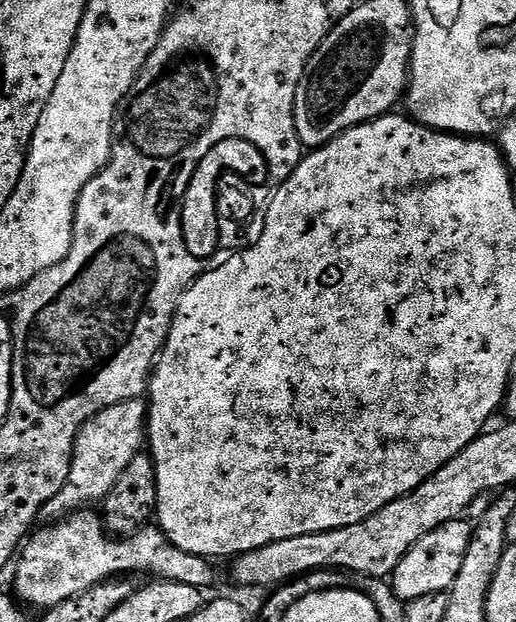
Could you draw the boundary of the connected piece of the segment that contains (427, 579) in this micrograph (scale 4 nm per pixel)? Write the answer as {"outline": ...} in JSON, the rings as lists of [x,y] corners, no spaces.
{"outline":[[[465,520],[449,521],[436,531],[424,535],[400,559],[400,563],[395,567],[392,574],[394,581],[394,593],[402,603],[412,599],[420,599],[420,595],[432,595],[433,593],[446,593],[452,587],[456,575],[460,575],[460,563],[464,563],[464,555],[470,546],[471,526],[465,525]]]}

